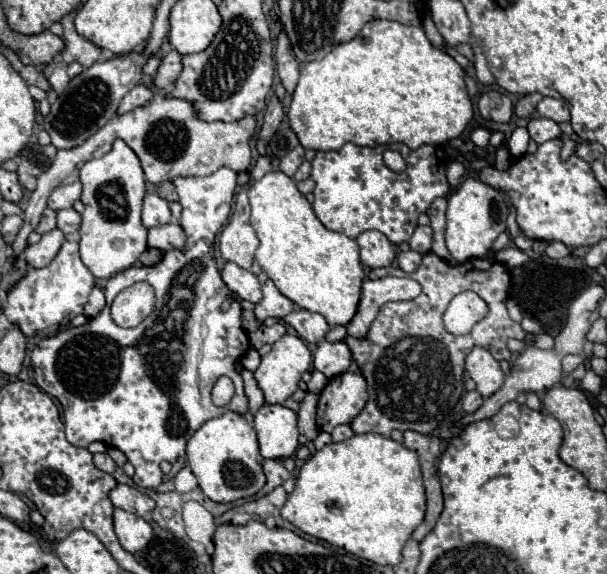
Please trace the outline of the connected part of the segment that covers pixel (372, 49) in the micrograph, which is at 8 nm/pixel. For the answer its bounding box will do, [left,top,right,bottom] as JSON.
[287,20,473,152]

